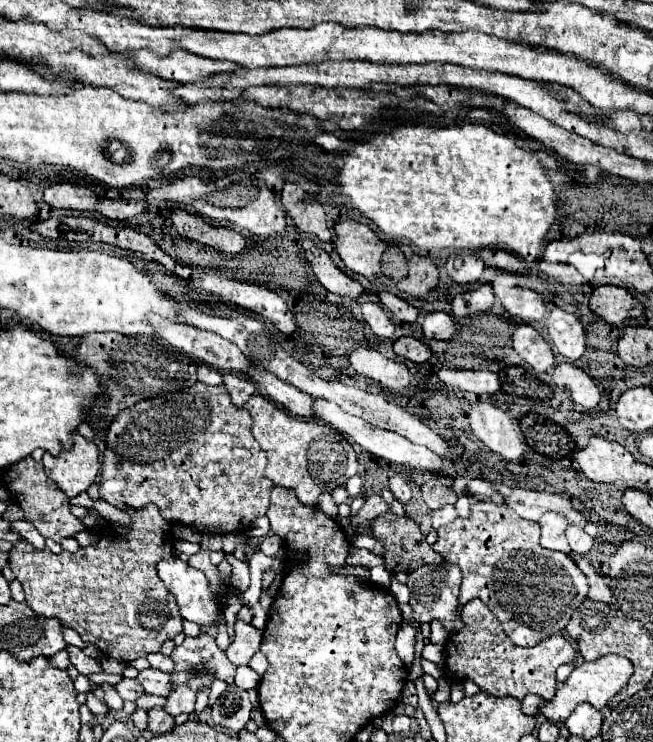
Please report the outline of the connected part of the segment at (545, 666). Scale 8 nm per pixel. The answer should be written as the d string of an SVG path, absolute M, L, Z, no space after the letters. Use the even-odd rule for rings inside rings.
M473 599L469 605L463 607L461 619L465 627L459 633L447 637L445 655L447 655L447 673L449 677L471 679L481 687L481 691L495 695L495 697L515 697L523 699L525 695L533 693L549 701L557 689L555 671L563 663L573 663L575 649L571 641L563 639L561 635L547 637L539 641L535 647L517 647L501 629L501 623L495 615L483 605L483 601Z

